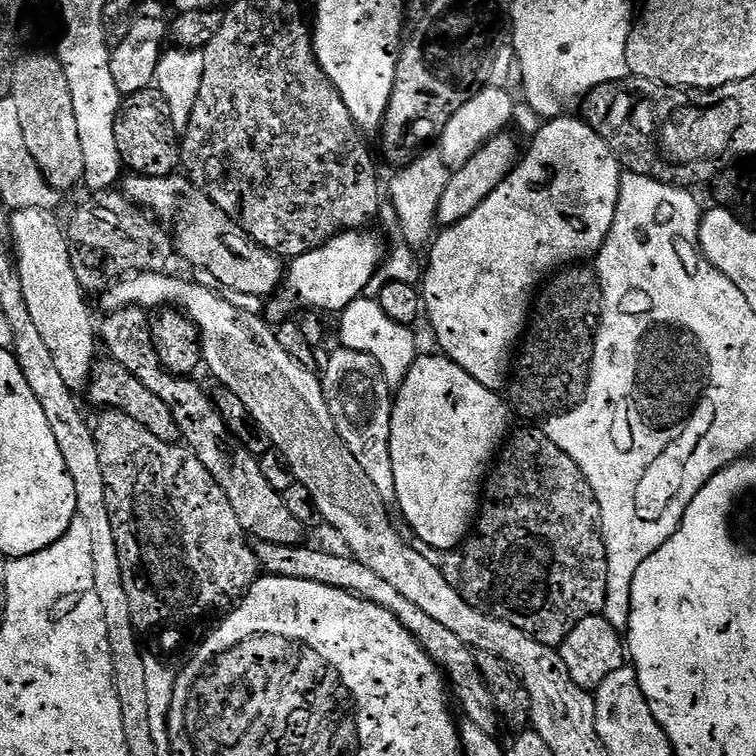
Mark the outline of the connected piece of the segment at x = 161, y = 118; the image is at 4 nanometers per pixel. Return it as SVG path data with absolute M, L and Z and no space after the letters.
M155 87L123 97L114 126L114 142L123 167L138 176L170 176L180 164L178 129L170 118L170 106Z

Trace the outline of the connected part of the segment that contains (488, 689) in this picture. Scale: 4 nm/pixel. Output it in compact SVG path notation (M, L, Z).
M257 540L254 547L256 560L267 575L318 582L322 586L353 592L355 596L362 597L366 602L374 602L374 606L382 606L390 610L390 614L394 614L394 618L398 618L398 622L406 626L409 634L420 643L422 650L426 650L426 654L450 681L451 695L455 699L456 696L460 699L460 708L466 716L464 718L486 734L496 736L499 733L502 717L496 706L496 695L492 693L492 687L482 674L477 653L469 644L462 642L462 638L458 638L454 630L442 626L442 622L430 618L430 614L414 606L414 602L410 602L391 582L386 582L386 578L370 570L370 566L362 566L362 562L358 562L351 554L339 556L336 552L323 552L320 548L308 548L307 543L278 546L278 542Z

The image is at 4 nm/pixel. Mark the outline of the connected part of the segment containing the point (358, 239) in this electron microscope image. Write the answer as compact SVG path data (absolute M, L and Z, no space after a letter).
M368 230L342 232L333 240L327 240L321 248L309 248L306 254L295 257L286 268L286 279L282 285L284 296L277 295L267 301L267 319L283 321L299 296L304 306L324 314L339 314L350 306L350 302L361 299L370 278L374 278L386 255L386 248L380 245L379 238L370 233Z

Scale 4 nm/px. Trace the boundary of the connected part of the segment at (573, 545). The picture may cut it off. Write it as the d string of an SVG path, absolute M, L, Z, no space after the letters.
M524 427L528 428L522 429L521 432L513 431L501 447L498 459L482 489L480 511L476 523L463 544L450 552L443 553L442 571L446 582L450 582L450 586L454 586L454 590L458 590L460 597L466 602L470 602L470 606L474 606L480 612L487 612L495 620L505 620L510 622L510 626L518 626L518 630L530 634L538 642L558 646L566 638L566 634L570 634L570 630L574 630L574 626L578 626L578 622L582 622L582 618L598 616L604 611L606 586L608 585L608 563L606 562L604 535L600 529L600 507L590 482L586 482L586 478L582 474L582 470L578 470L574 458L570 458L570 454L558 450L558 446L554 446L554 442L550 442L550 438L539 427Z

